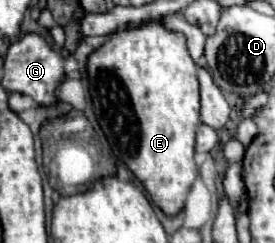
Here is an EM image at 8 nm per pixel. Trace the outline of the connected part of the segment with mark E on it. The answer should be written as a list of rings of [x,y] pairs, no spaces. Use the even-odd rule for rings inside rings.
[[[159,21],[123,27],[113,33],[111,41],[107,41],[95,53],[91,53],[87,71],[91,83],[93,109],[115,157],[135,173],[135,177],[143,183],[145,191],[149,193],[151,201],[165,215],[173,217],[181,213],[185,197],[191,185],[195,183],[195,179],[199,177],[193,153],[195,153],[195,133],[197,127],[201,125],[197,69],[187,51],[185,37],[181,33],[163,29]]]

